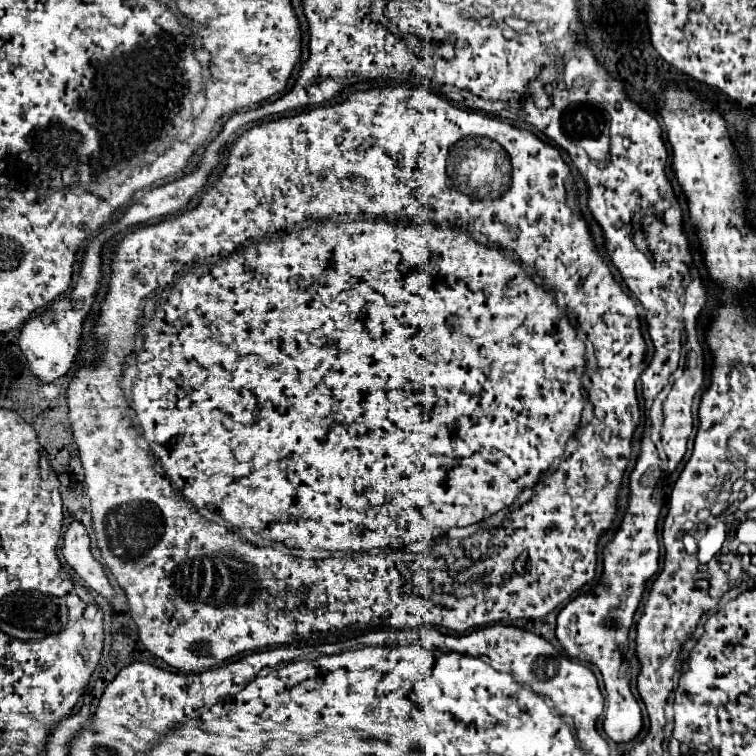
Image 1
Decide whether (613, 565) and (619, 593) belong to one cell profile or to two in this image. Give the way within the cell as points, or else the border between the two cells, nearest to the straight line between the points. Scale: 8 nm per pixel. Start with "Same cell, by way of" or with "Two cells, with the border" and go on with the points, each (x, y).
Same cell, by way of (613, 580)

